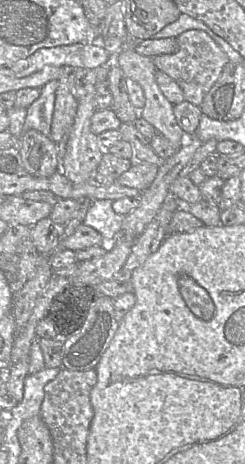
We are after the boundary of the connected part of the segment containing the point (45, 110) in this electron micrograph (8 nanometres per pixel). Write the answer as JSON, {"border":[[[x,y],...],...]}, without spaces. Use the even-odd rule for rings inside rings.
{"border":[[[51,80],[41,88],[41,94],[26,110],[23,133],[35,129],[47,137],[51,135],[58,80]]]}

